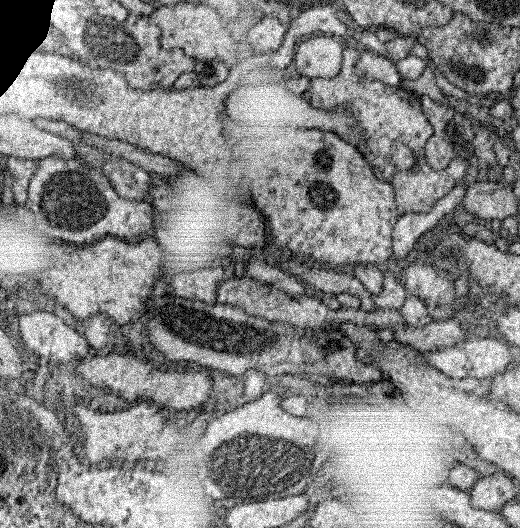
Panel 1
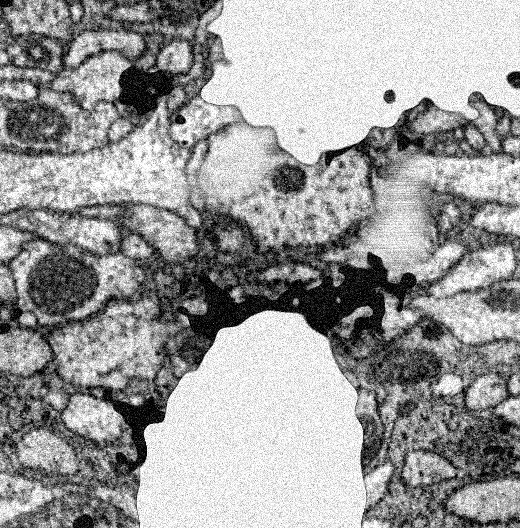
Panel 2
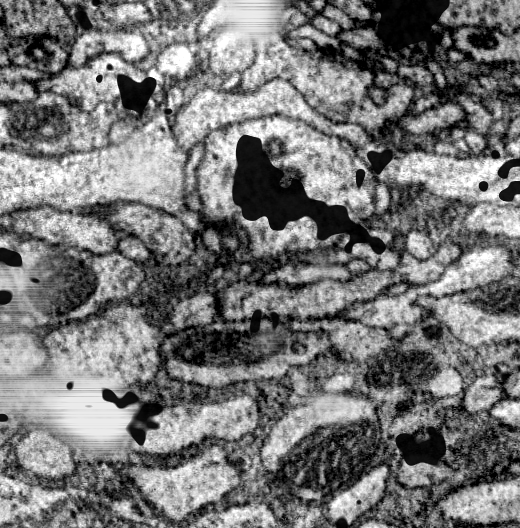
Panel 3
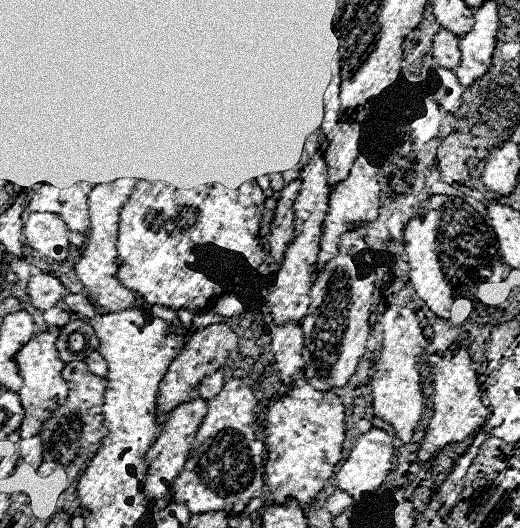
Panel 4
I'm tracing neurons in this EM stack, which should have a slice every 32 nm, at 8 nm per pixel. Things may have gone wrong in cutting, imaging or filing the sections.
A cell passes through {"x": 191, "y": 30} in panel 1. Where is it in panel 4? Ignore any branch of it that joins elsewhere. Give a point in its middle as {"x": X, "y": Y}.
{"x": 44, "y": 387}

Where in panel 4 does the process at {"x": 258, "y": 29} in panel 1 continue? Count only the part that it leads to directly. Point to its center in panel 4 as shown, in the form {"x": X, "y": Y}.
{"x": 44, "y": 289}

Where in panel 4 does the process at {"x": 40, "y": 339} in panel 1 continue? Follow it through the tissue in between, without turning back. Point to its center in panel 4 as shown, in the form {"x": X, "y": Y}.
{"x": 369, "y": 464}

